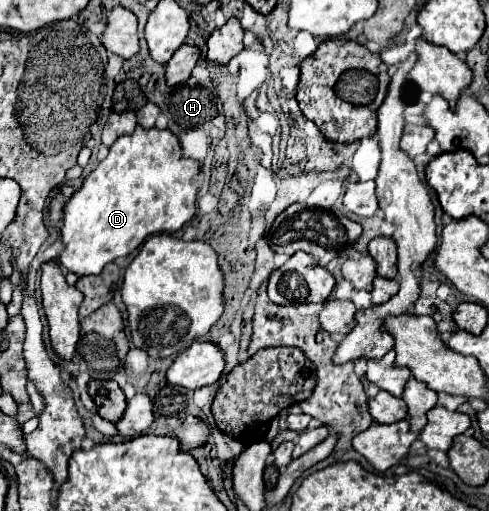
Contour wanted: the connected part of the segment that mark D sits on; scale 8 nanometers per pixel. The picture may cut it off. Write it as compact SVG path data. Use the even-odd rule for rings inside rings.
M138 126L134 134L120 136L110 146L108 156L84 180L82 188L70 198L70 202L64 208L64 220L62 220L64 252L60 254L58 262L78 276L88 276L88 274L96 276L102 272L106 264L134 252L148 236L158 232L166 232L166 234L178 232L194 216L194 202L198 188L194 186L192 178L198 176L198 172L200 172L200 162L186 158L182 154L178 136L168 128L142 130L142 126Z

